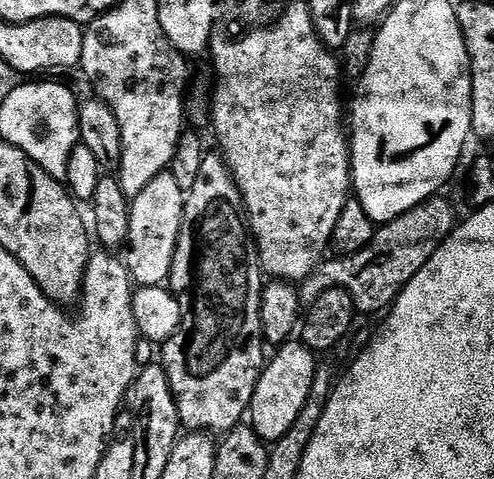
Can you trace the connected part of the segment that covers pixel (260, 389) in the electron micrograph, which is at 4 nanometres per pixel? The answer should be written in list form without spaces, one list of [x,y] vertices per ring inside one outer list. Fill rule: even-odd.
[[[299,340],[283,343],[272,354],[275,355],[272,358],[270,355],[259,383],[255,386],[249,411],[249,425],[255,429],[257,436],[261,436],[268,444],[281,440],[281,436],[289,433],[297,423],[297,416],[309,399],[317,363],[316,351],[310,350]]]

